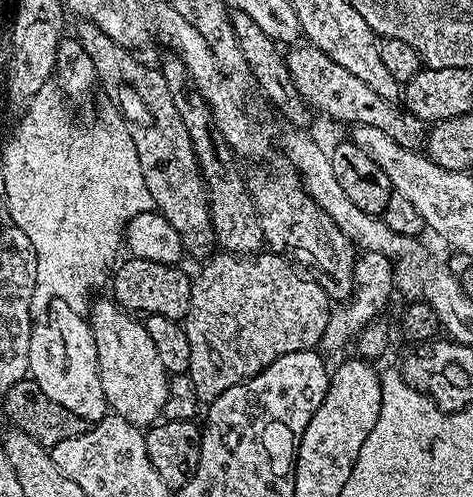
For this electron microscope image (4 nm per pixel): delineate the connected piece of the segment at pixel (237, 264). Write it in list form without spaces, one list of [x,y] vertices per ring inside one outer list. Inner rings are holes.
[[[219,251],[204,265],[207,266],[199,274],[194,274],[191,282],[189,311],[185,318],[189,335],[189,367],[186,374],[191,378],[200,403],[215,401],[217,395],[229,391],[229,387],[239,385],[248,377],[256,377],[262,369],[281,359],[281,355],[315,349],[320,344],[332,310],[318,292],[303,293],[300,270],[292,267],[288,258],[270,251],[260,251],[254,255]]]

